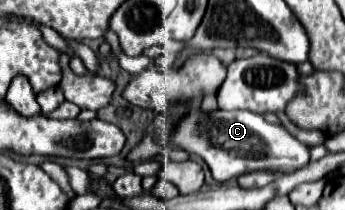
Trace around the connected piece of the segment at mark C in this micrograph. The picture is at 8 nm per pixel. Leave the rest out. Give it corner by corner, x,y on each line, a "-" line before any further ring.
192,109
188,117
178,125
174,143
188,153
200,155
212,169
212,177
218,183
240,177
252,171
274,171
280,175
298,171
310,163
310,147
300,143
282,125
266,123
262,115
252,111
214,111
204,113

